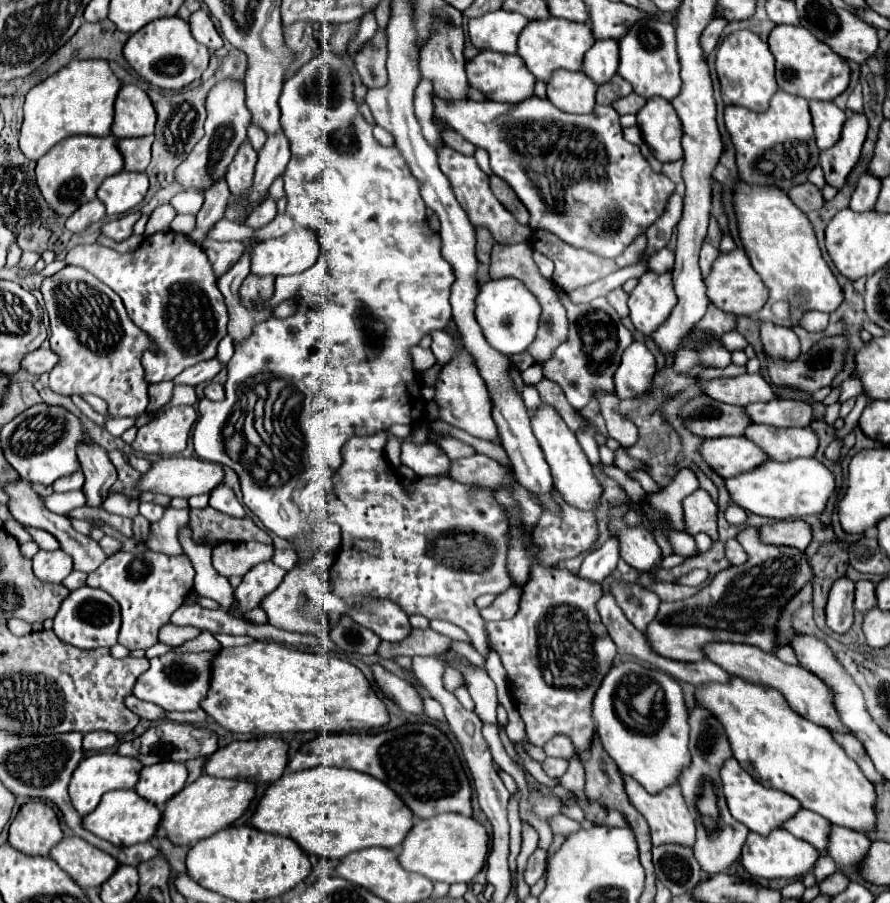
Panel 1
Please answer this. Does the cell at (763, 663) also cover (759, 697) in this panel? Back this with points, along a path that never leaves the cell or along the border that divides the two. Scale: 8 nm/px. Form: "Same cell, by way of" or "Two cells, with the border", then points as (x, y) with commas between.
Two cells, with the border (734, 677), (746, 679), (746, 681), (758, 684), (759, 686), (772, 688), (780, 692), (793, 712), (832, 731)

